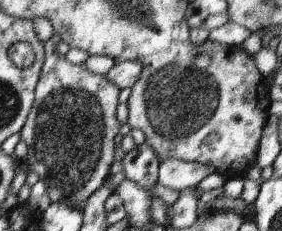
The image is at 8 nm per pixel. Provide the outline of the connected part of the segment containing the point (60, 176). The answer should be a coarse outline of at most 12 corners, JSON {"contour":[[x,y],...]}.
{"contour":[[43,43],[21,165],[81,209],[119,157],[119,89]]}

